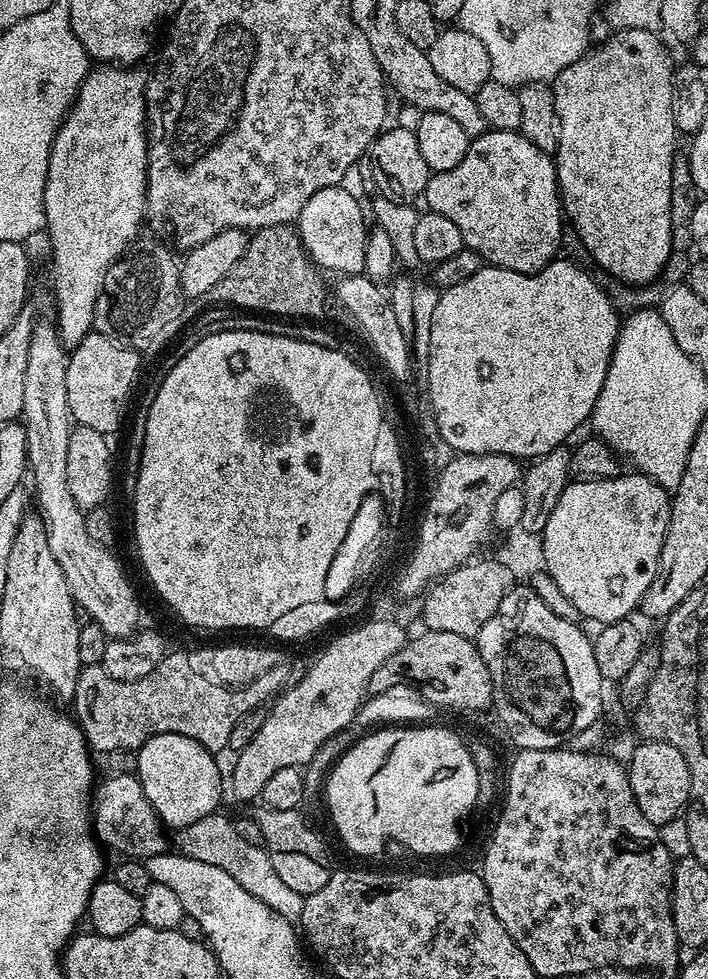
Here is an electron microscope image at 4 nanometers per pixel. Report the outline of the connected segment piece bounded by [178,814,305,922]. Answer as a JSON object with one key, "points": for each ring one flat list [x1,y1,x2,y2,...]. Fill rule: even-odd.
{"points":[[213,814,206,818,198,818,198,822,190,822,190,826,179,829,179,855,198,858,198,862,210,862,210,866,218,866,218,870,226,870,242,890,254,894,258,902,266,902,274,914,282,914,282,918,299,921,304,905,304,896,298,890,290,890,282,878,274,871,274,862,270,862,268,853,261,846,253,846,238,835,235,823,221,814]]}

